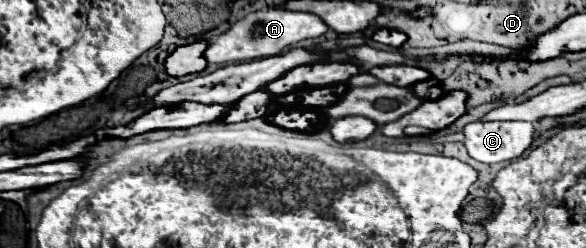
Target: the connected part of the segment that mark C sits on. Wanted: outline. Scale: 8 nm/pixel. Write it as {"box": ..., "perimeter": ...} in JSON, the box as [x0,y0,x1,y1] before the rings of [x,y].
{"box":[465,121,535,163],"perimeter":[[[473,121],[465,125],[465,147],[467,153],[479,163],[505,163],[521,157],[521,153],[533,143],[535,125],[527,121]]]}

